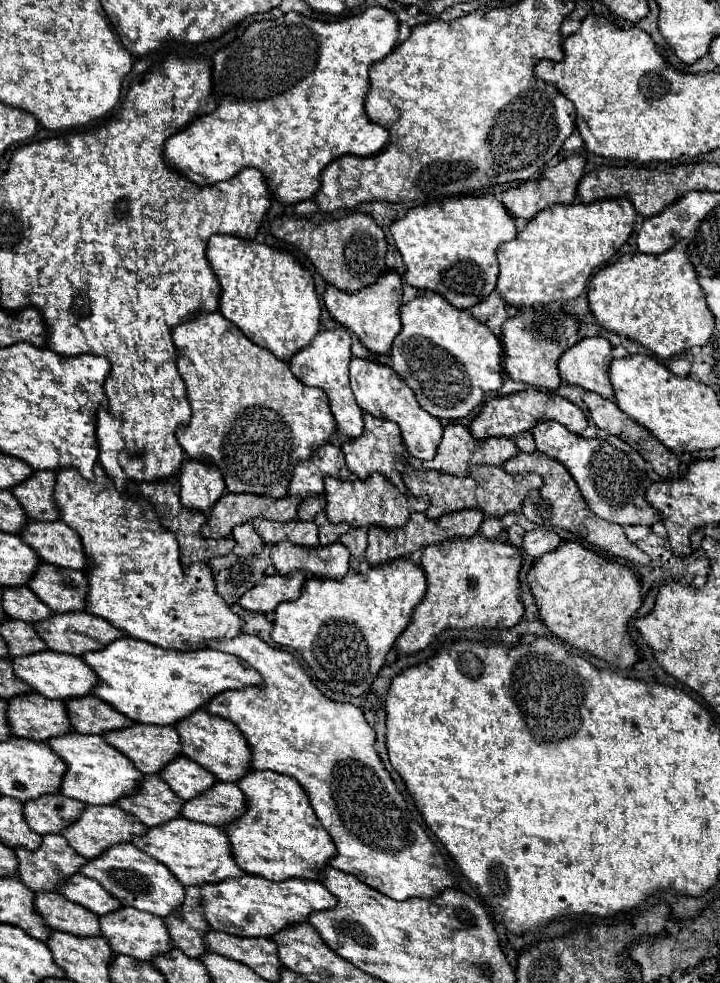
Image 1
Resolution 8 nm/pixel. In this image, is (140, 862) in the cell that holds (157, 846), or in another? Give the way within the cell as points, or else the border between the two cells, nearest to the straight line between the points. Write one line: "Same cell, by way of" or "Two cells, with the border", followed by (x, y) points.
Two cells, with the border (132, 843), (141, 851), (147, 853), (147, 855), (157, 859), (159, 863), (166, 865), (167, 869), (186, 888)

